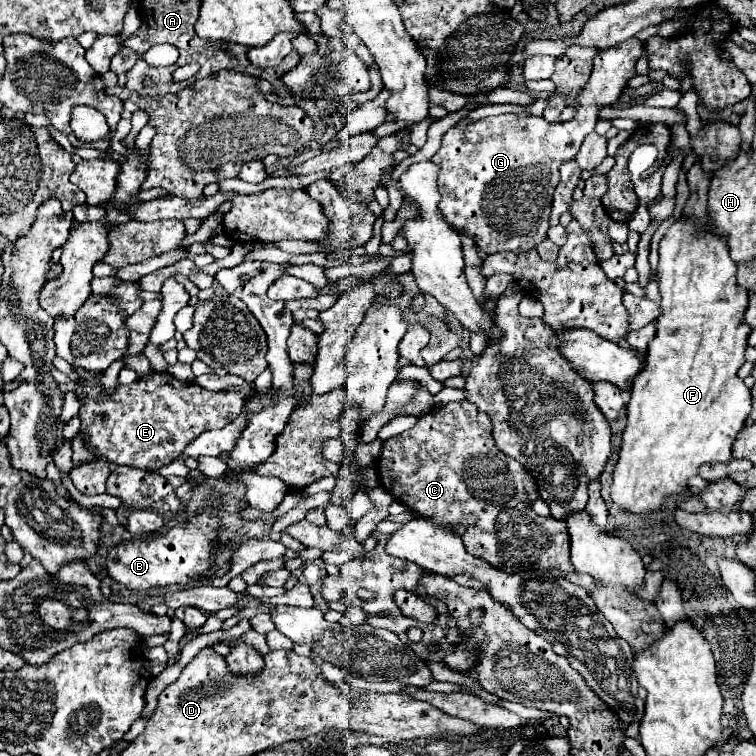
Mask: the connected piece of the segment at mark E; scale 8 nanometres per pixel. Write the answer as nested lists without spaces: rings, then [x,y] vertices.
[[[78,369],[80,377],[80,389],[76,393],[82,399],[80,407],[80,419],[82,427],[80,433],[86,441],[86,447],[96,455],[96,457],[108,457],[110,463],[114,465],[132,465],[140,469],[160,469],[174,459],[182,455],[182,449],[186,449],[188,443],[192,443],[198,435],[202,435],[208,429],[220,429],[228,421],[236,419],[242,413],[244,407],[244,393],[240,391],[208,391],[196,383],[184,383],[172,377],[170,373],[150,373],[148,377],[138,379],[134,385],[118,385],[116,393],[112,397],[102,397],[102,387],[100,387],[100,373],[90,373],[84,369]]]

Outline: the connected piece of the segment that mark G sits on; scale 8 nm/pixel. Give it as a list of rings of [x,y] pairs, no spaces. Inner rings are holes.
[[[636,37],[622,41],[610,49],[598,51],[594,57],[594,69],[590,75],[590,81],[578,95],[576,105],[576,117],[566,123],[548,123],[544,117],[520,117],[520,115],[496,115],[486,117],[476,123],[468,123],[462,129],[458,125],[450,127],[444,137],[438,153],[432,157],[432,161],[440,167],[438,171],[438,191],[442,195],[438,209],[446,217],[446,221],[456,227],[462,235],[468,235],[474,239],[476,247],[480,247],[486,255],[498,253],[498,251],[530,251],[538,243],[546,239],[548,231],[548,217],[552,207],[552,195],[560,181],[558,169],[562,163],[576,157],[584,137],[594,131],[596,119],[598,119],[598,107],[612,105],[622,87],[626,87],[628,79],[636,75],[636,61],[642,57],[644,43]]]

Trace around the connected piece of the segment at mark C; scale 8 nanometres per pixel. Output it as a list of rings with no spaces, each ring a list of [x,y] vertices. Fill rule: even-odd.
[[[456,401],[456,403],[448,403],[448,405],[444,405],[444,407],[434,407],[430,413],[418,417],[418,423],[416,423],[412,429],[404,431],[404,433],[400,433],[400,435],[394,435],[392,439],[386,439],[386,441],[382,443],[382,453],[380,453],[380,459],[378,459],[378,473],[380,473],[380,483],[382,483],[382,487],[384,487],[388,493],[392,493],[392,497],[394,497],[396,501],[404,503],[404,505],[406,505],[410,511],[414,511],[420,519],[430,519],[430,521],[434,521],[434,523],[438,523],[438,525],[444,523],[452,533],[456,533],[458,537],[462,537],[464,547],[466,547],[466,551],[468,551],[470,555],[474,555],[474,557],[478,557],[478,559],[494,565],[494,569],[502,569],[504,573],[522,573],[522,571],[526,571],[526,569],[536,569],[536,567],[538,567],[538,569],[544,569],[544,571],[560,571],[560,573],[574,573],[574,571],[576,571],[574,565],[570,563],[570,535],[568,535],[566,523],[564,523],[564,521],[558,521],[558,519],[554,519],[554,517],[538,517],[538,515],[530,509],[532,499],[538,497],[538,489],[536,489],[534,479],[530,477],[530,473],[528,473],[522,465],[518,465],[518,461],[506,457],[506,455],[494,445],[494,439],[492,439],[492,423],[490,423],[488,415],[486,415],[486,413],[478,413],[476,405],[470,405],[468,401]],[[464,513],[474,513],[474,515],[478,517],[476,527],[466,529],[466,531],[460,531],[458,525],[460,525],[460,517],[462,517]]]

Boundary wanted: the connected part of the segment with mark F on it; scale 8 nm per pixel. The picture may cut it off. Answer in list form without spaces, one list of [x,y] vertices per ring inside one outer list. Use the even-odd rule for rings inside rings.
[[[674,223],[666,235],[660,241],[660,263],[658,263],[658,275],[660,275],[660,307],[662,307],[662,317],[656,319],[656,337],[650,341],[648,351],[646,351],[646,365],[644,369],[638,373],[638,377],[632,383],[632,393],[630,393],[630,403],[626,407],[626,417],[628,423],[624,427],[622,433],[622,449],[620,449],[620,459],[614,467],[612,473],[612,489],[610,489],[610,497],[612,503],[616,503],[618,507],[622,507],[626,513],[638,515],[638,517],[650,517],[656,511],[660,511],[662,503],[670,497],[670,495],[682,495],[684,491],[688,491],[688,479],[698,475],[700,465],[704,463],[728,463],[732,459],[732,443],[738,437],[738,431],[744,427],[744,421],[750,413],[750,389],[744,385],[744,381],[736,375],[738,369],[744,365],[744,351],[748,347],[748,335],[752,329],[748,329],[748,325],[744,323],[744,311],[748,307],[748,291],[736,285],[736,265],[728,255],[728,245],[726,239],[722,239],[720,235],[710,233],[708,225],[694,225],[694,223]]]

